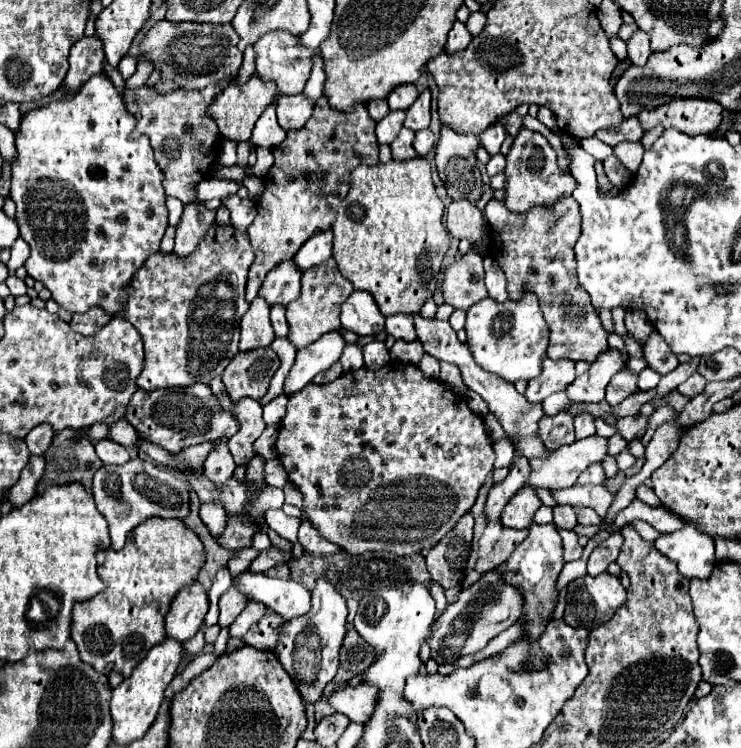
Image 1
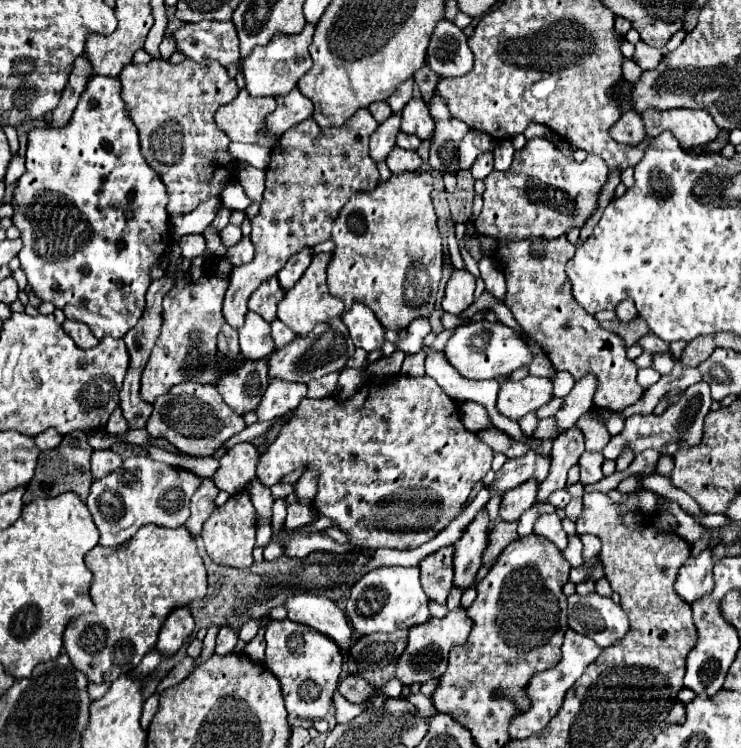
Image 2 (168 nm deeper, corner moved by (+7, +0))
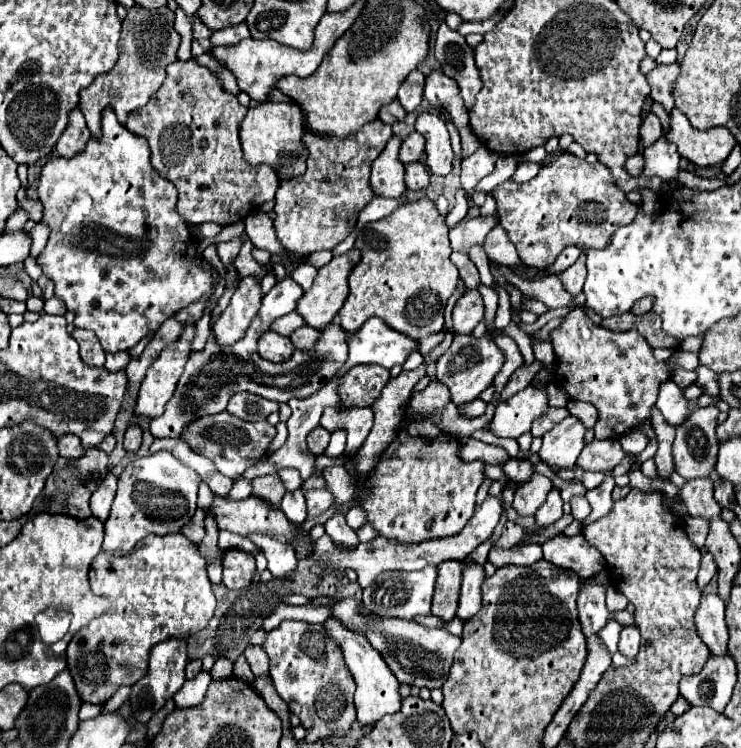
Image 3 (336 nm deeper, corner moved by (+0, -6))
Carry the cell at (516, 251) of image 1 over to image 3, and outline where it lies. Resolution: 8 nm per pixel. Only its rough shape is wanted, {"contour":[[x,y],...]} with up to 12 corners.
{"contour":[[583,308],[551,332],[555,382],[597,440],[651,422],[667,362]]}

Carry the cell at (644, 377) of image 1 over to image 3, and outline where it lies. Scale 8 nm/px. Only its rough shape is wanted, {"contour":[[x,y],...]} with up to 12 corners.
{"contour":[[673,380],[661,386],[657,408],[673,426],[691,416],[683,390]]}

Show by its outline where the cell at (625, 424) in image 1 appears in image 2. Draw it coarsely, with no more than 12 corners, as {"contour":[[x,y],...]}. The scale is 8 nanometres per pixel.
{"contour":[[706,382],[690,386],[664,414],[634,414],[608,442],[616,460],[624,446],[674,454],[698,444],[710,412]]}

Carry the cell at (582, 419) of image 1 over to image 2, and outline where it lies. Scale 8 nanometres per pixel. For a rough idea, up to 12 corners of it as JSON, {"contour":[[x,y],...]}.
{"contour":[[576,426],[554,440],[550,474],[538,484],[538,502],[566,488],[566,474],[584,452]]}

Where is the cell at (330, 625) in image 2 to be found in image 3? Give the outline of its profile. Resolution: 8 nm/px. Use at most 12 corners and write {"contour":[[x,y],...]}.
{"contour":[[325,620],[343,648],[357,692],[357,720],[375,726],[401,708],[399,680],[381,654],[339,620]]}

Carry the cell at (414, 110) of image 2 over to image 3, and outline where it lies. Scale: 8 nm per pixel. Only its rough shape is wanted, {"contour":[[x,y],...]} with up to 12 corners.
{"contour":[[421,114],[415,130],[425,138],[427,168],[447,176],[453,150],[445,122]]}

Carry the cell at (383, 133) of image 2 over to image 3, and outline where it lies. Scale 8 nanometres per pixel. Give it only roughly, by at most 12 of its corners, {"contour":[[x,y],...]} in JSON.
{"contour":[[399,138],[373,162],[375,196],[399,198],[405,188],[405,166],[399,162]]}

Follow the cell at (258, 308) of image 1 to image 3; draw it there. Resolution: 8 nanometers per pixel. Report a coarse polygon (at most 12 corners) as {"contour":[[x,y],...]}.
{"contour":[[265,332],[259,338],[259,356],[285,362],[295,346],[289,338]]}

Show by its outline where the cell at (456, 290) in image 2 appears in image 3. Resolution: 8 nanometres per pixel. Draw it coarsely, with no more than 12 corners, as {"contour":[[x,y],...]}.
{"contour":[[467,290],[453,308],[453,326],[471,334],[483,320],[479,290]]}

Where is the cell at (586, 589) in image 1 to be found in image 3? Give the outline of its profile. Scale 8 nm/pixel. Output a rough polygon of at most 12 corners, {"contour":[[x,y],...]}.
{"contour":[[625,626],[619,652],[635,658],[639,652],[639,628]]}

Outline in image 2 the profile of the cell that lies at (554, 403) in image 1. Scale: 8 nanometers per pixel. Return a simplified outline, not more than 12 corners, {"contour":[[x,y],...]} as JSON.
{"contour":[[536,412],[520,418],[518,424],[524,436],[532,436],[538,426]]}

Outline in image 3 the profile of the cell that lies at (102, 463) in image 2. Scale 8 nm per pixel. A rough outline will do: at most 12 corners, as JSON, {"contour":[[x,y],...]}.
{"contour":[[107,474],[91,496],[91,512],[101,522],[109,516],[117,476]]}

